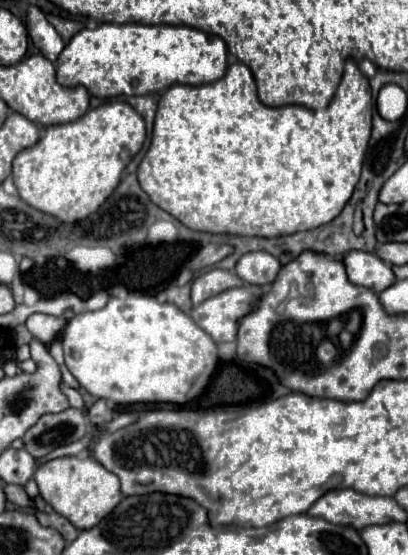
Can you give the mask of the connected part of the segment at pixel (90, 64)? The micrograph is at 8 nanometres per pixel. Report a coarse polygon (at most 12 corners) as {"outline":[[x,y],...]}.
{"outline":[[101,23],[57,59],[63,87],[147,95],[225,75],[185,25]]}

